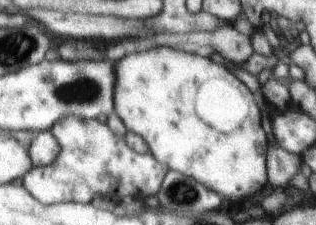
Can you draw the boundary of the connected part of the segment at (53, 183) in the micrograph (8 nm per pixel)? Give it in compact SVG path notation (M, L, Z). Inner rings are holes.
M69 117L59 121L51 132L58 140L61 147L58 159L46 167L34 167L23 178L23 186L40 202L46 205L54 205L66 202L90 203L96 196L112 196L115 202L121 201L124 196L132 196L138 199L140 196L154 196L160 192L162 182L171 170L165 163L159 162L152 154L139 154L134 151L125 138L112 132L112 128L100 119L82 119Z

